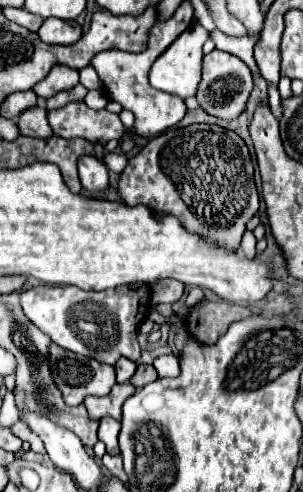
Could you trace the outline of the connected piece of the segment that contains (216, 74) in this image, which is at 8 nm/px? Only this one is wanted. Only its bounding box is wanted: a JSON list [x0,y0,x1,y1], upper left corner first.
[196,50,252,120]

